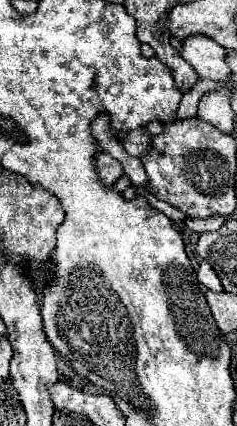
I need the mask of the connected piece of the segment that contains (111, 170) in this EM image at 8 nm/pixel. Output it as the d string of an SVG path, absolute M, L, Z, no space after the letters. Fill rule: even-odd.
M98 153L94 157L94 163L96 163L96 173L104 185L112 187L120 179L122 165L116 159L112 159L108 153Z

